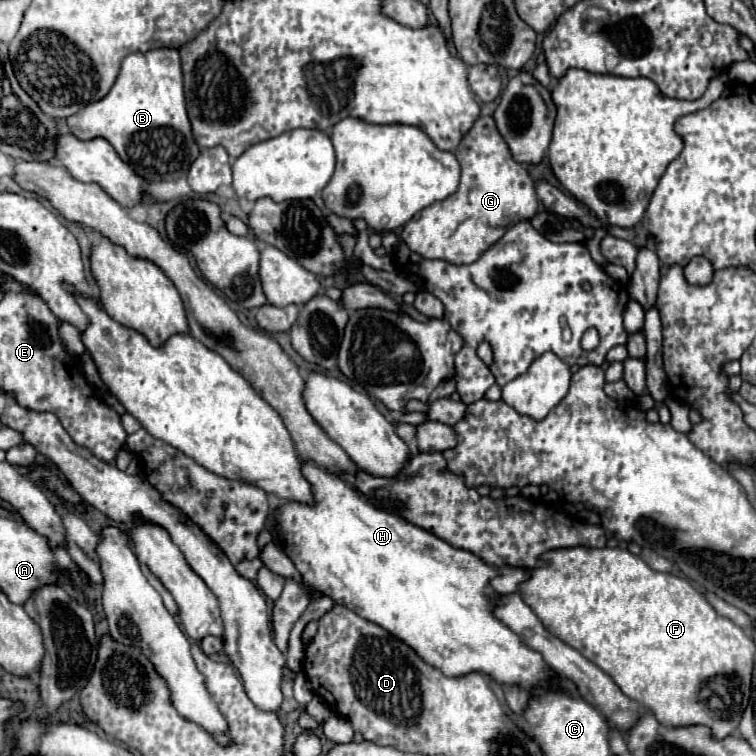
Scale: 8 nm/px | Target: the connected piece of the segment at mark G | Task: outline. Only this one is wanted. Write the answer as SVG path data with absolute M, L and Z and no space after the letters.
M492 116L478 118L472 128L466 132L466 136L460 140L458 148L454 150L460 166L462 166L462 178L458 192L450 198L436 202L422 212L418 212L402 230L402 240L408 244L408 248L424 258L440 258L450 264L472 264L480 258L480 254L492 246L496 240L502 238L502 234L522 220L532 220L532 216L538 210L538 196L532 188L532 178L526 172L526 166L516 162L510 154L508 144L500 136L496 122Z

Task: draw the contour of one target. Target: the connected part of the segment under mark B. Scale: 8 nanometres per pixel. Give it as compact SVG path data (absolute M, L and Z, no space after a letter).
M156 48L156 50L148 50L146 54L142 54L142 52L132 52L132 54L128 54L128 56L122 60L120 74L118 74L114 86L110 88L110 92L108 92L102 100L92 102L92 104L84 106L80 112L72 114L66 122L68 122L68 126L70 126L70 132L72 132L76 138L80 138L80 140L92 140L92 138L98 138L98 136L100 136L100 138L106 138L106 140L114 146L114 150L118 152L118 156L120 156L138 176L142 176L146 182L160 182L160 180L178 180L178 178L184 178L184 176L188 174L188 168L192 166L192 162L194 162L196 156L200 154L198 144L196 144L196 140L194 140L194 136L192 136L192 130L190 130L188 114L186 114L184 88L182 88L182 70L180 70L180 56L178 56L178 50L174 50L174 48Z

